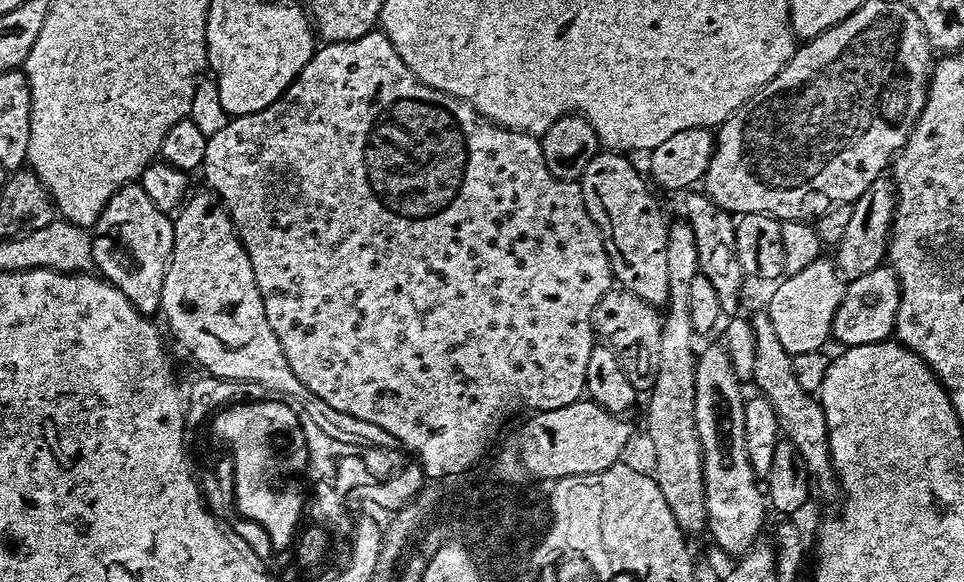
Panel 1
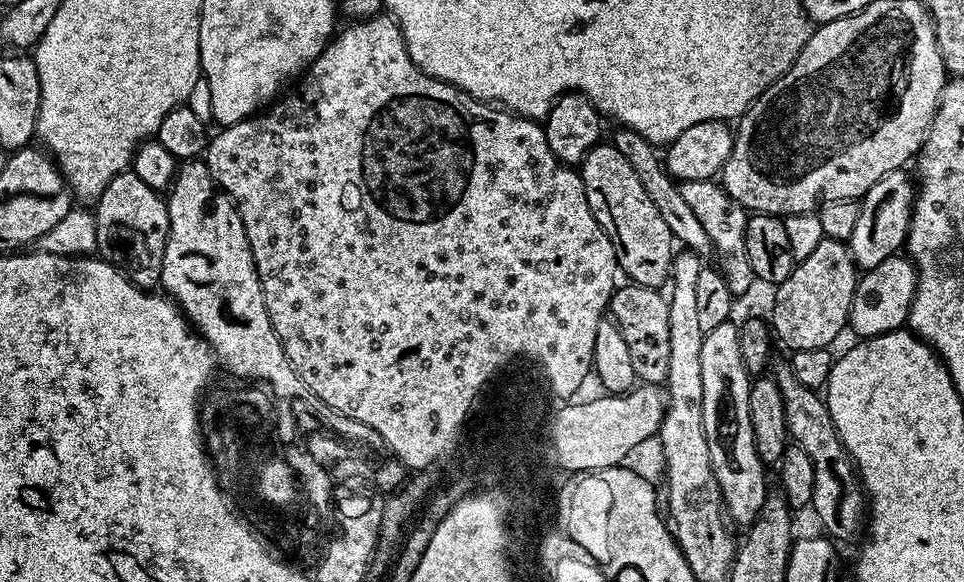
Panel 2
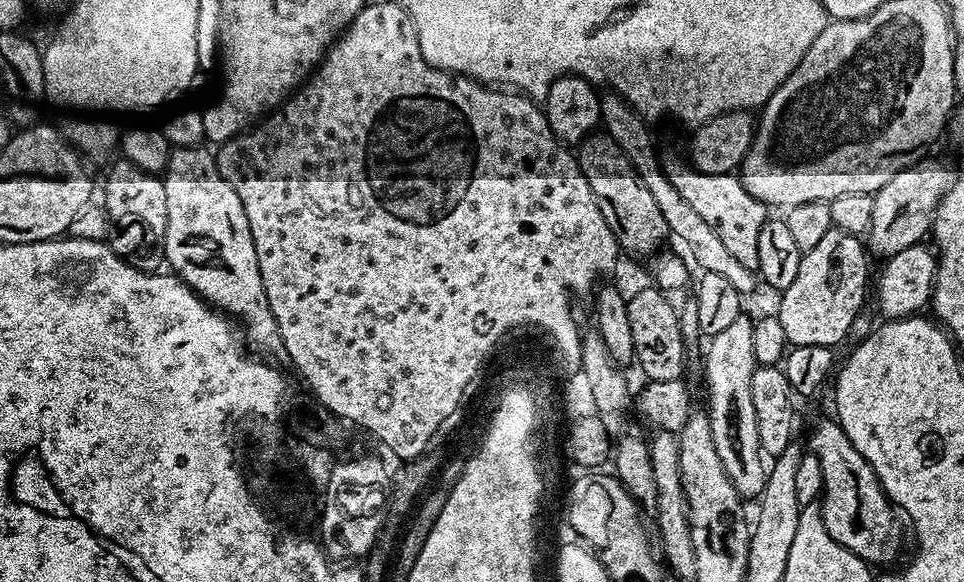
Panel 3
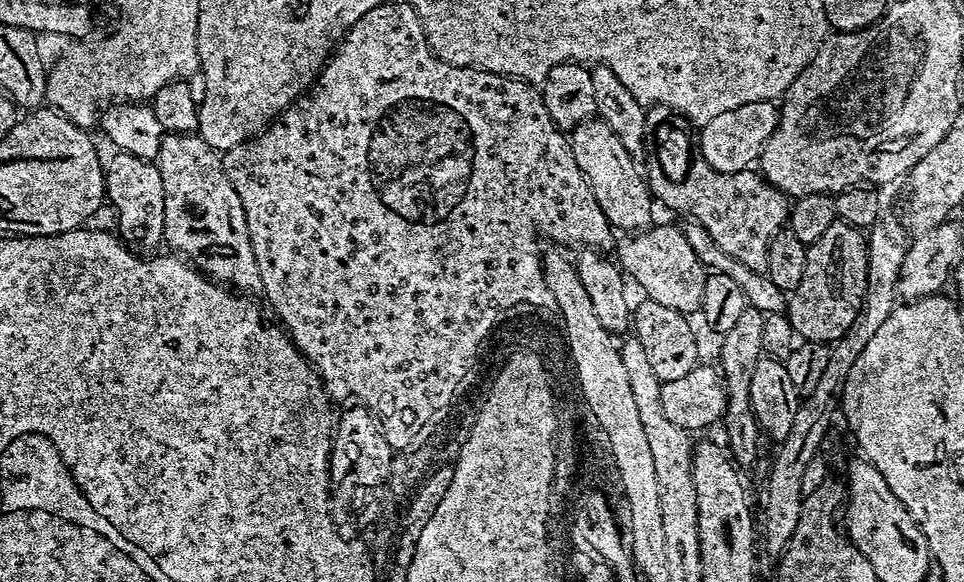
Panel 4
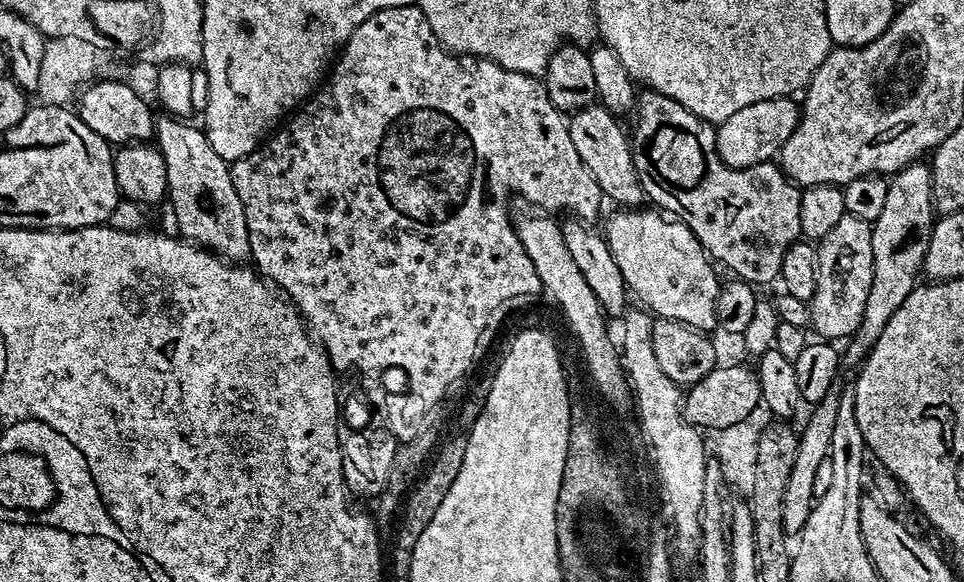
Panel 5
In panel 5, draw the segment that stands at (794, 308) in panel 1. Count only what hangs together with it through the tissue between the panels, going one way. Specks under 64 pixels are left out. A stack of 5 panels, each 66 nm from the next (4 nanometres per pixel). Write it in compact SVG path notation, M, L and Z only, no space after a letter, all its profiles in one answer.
M844 215L838 218L834 230L826 234L826 238L818 241L816 248L816 285L812 291L812 299L807 305L811 316L810 328L817 332L819 339L824 342L843 341L858 330L862 322L862 314L866 310L866 294L870 294L870 278L874 264L872 250L872 225L862 218Z

